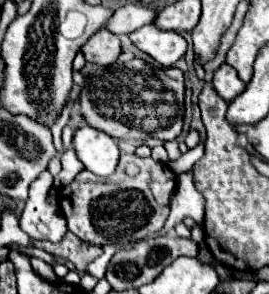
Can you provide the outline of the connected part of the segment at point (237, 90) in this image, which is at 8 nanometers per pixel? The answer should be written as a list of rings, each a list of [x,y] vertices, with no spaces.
[[[222,64],[216,72],[214,72],[214,88],[216,92],[226,100],[230,102],[232,98],[236,98],[238,94],[242,94],[242,90],[246,88],[246,84],[238,78],[236,70],[228,64]]]

